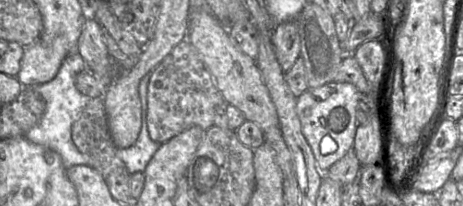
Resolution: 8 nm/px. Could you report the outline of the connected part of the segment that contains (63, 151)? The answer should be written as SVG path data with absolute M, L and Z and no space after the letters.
M74 50L66 56L58 73L51 81L35 86L25 86L33 87L46 102L45 113L41 121L30 129L25 137L30 142L43 145L57 152L66 169L75 165L89 166L89 157L81 153L72 140L72 125L91 99L91 97L79 92L75 85L77 74L86 69L82 56L77 50Z

